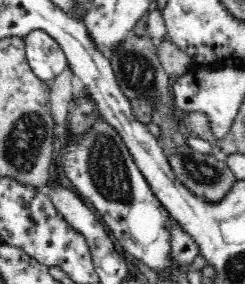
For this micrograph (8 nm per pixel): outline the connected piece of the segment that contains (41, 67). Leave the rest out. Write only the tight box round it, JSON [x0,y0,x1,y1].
[23,30,68,82]

